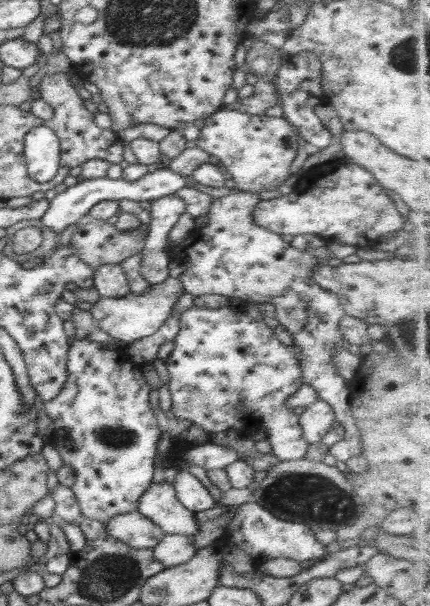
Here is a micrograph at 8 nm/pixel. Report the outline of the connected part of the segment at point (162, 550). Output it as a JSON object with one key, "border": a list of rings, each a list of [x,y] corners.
{"border":[[[164,534],[153,548],[153,555],[164,568],[188,562],[198,551],[193,545],[192,537],[178,536],[178,534]]]}

